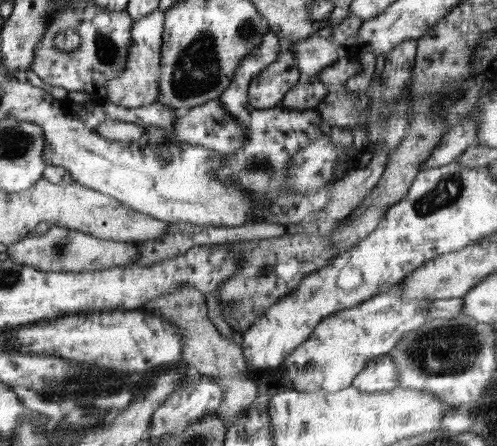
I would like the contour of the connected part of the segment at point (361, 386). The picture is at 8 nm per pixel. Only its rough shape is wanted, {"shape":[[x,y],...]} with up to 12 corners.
{"shape":[[389,354],[370,360],[353,382],[364,393],[396,388]]}

